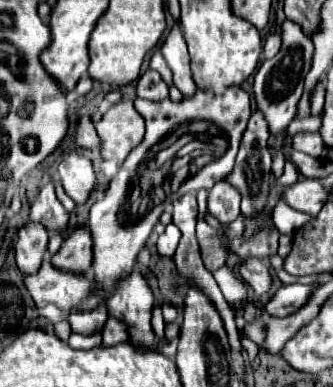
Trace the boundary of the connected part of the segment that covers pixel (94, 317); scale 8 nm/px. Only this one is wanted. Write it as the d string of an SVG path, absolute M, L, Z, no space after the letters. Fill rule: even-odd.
M100 305L98 309L94 311L84 311L84 313L78 313L78 311L72 311L68 315L68 321L70 321L70 327L74 333L80 333L80 335L92 335L96 329L100 331L104 321L108 317L108 311L104 305Z

